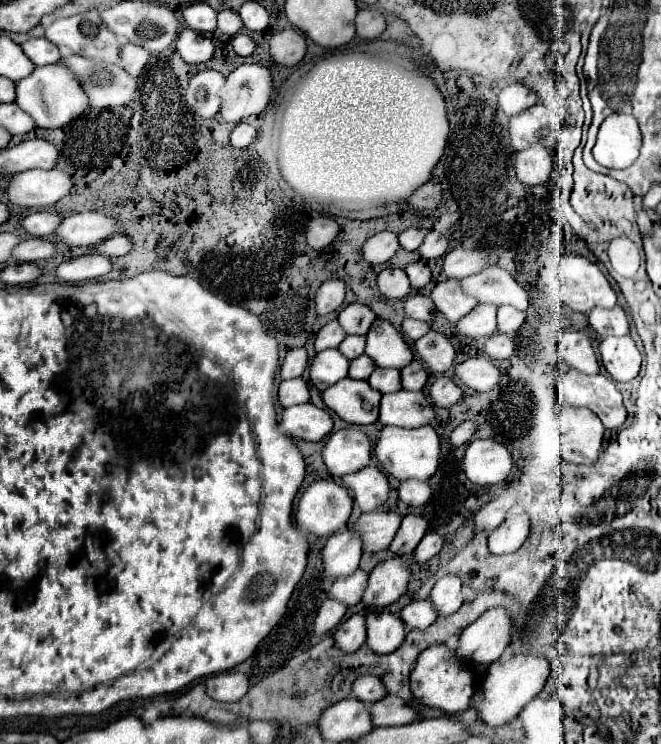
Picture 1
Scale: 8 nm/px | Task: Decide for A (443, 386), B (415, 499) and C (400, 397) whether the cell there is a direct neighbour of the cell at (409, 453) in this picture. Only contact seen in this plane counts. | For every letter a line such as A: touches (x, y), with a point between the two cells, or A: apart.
A: apart
B: touches (416, 478)
C: touches (406, 427)

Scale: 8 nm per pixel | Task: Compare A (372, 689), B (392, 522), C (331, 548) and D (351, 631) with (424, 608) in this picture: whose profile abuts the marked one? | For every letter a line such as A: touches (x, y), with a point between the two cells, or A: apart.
A: apart
B: apart
C: apart
D: apart

